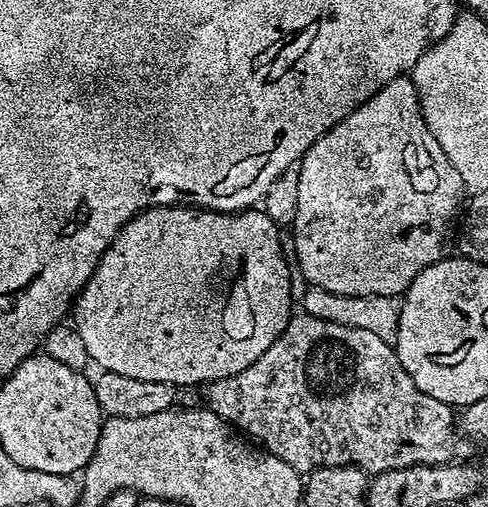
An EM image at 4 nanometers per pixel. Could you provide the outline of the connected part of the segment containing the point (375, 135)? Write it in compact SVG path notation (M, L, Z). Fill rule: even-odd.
M408 76L394 78L394 82L386 82L386 86L382 86L382 90L378 90L378 94L374 94L374 98L362 102L362 106L358 106L350 114L346 114L346 118L342 118L342 122L338 122L338 126L326 130L326 134L322 134L322 138L318 138L318 142L314 142L310 146L310 150L306 150L306 154L300 159L298 202L294 210L293 222L290 225L292 248L296 251L297 265L295 264L295 267L298 272L298 267L300 267L301 274L308 279L307 283L311 287L330 290L330 294L403 297L410 282L414 282L414 278L418 278L418 274L422 270L426 270L426 266L449 255L448 239L451 236L453 239L452 223L455 220L457 223L458 213L462 208L460 192L464 191L465 186L462 178L458 178L458 170L454 170L454 166L450 166L450 158L446 158L446 154L442 154L442 146L438 146L438 142L434 142L434 134L430 134L430 130L422 118L414 82Z

